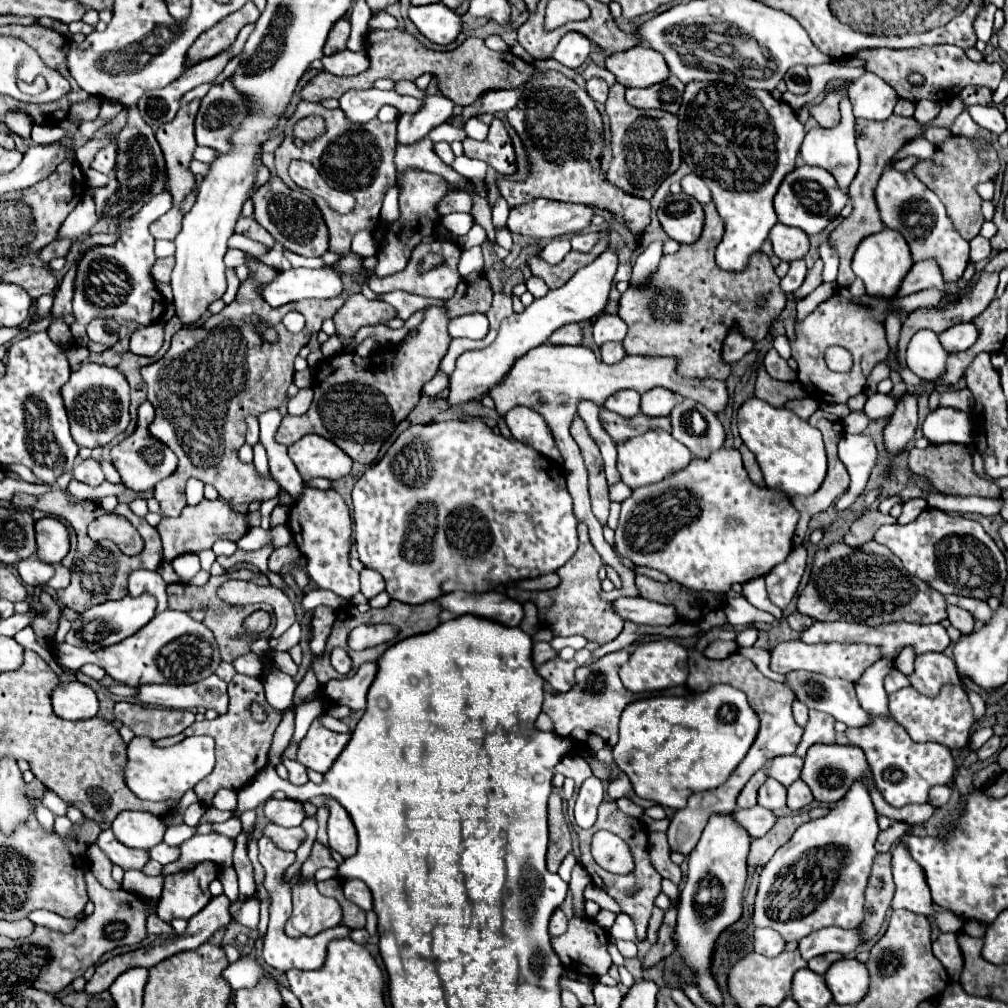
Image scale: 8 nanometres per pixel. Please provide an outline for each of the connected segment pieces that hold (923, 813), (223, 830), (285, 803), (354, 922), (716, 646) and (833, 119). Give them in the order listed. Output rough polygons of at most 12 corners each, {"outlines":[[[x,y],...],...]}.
{"outlines":[[[878,790],[872,792],[878,814],[890,820],[924,824],[932,814],[930,804],[888,806]],[[240,820],[202,824],[200,834],[216,832],[234,838],[242,832]],[[270,798],[264,816],[280,826],[300,826],[304,808],[296,800]],[[338,900],[344,912],[342,924],[364,928],[366,914],[348,900]],[[712,642],[706,648],[708,658],[728,658],[738,648],[734,642]],[[842,86],[828,92],[810,114],[822,128],[840,122],[842,98],[848,90]]]}

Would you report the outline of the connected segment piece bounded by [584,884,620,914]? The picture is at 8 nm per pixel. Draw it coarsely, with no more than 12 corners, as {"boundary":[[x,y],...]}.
{"boundary":[[586,886],[584,898],[594,900],[600,908],[620,912],[602,888]]}

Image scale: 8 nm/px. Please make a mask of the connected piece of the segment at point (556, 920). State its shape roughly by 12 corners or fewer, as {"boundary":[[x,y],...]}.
{"boundary":[[562,908],[552,914],[550,936],[558,936],[566,930],[568,918]]}

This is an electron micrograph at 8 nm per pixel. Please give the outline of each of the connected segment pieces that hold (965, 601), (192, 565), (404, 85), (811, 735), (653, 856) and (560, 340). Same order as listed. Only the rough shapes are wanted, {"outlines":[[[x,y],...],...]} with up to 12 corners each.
{"outlines":[[[960,598],[958,606],[968,610],[976,620],[988,624],[992,610],[976,598]],[[196,554],[172,562],[180,582],[190,582],[200,570]],[[399,81],[395,91],[402,96],[426,97],[415,82]],[[810,710],[810,720],[796,748],[806,756],[812,744],[834,744],[834,718]],[[664,832],[650,834],[650,862],[660,876],[680,884]],[[566,324],[548,338],[550,344],[580,344],[578,324]]]}

